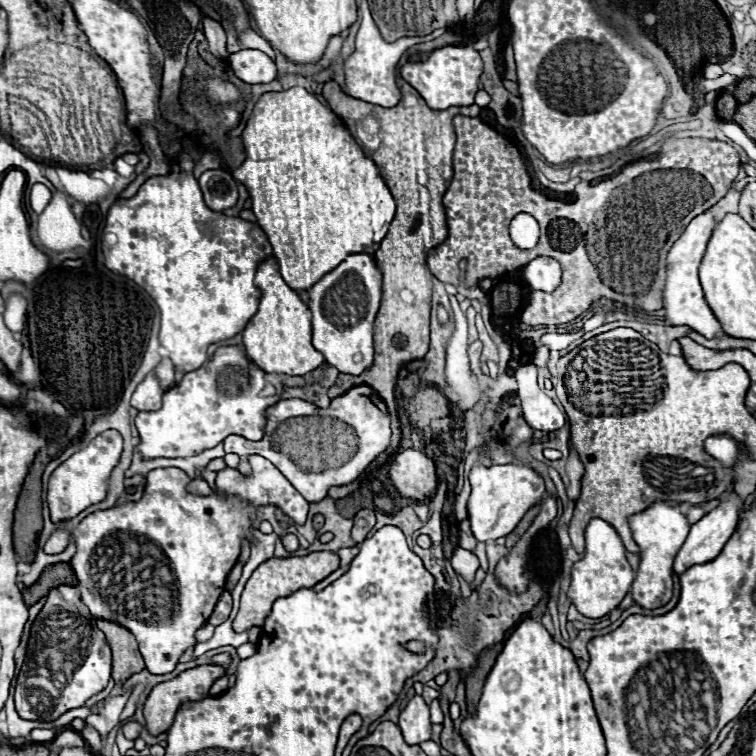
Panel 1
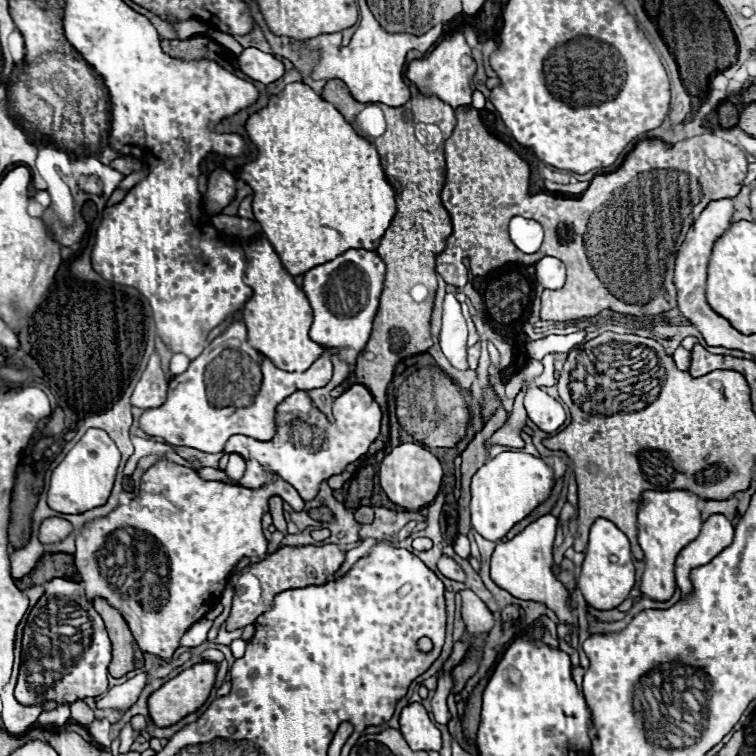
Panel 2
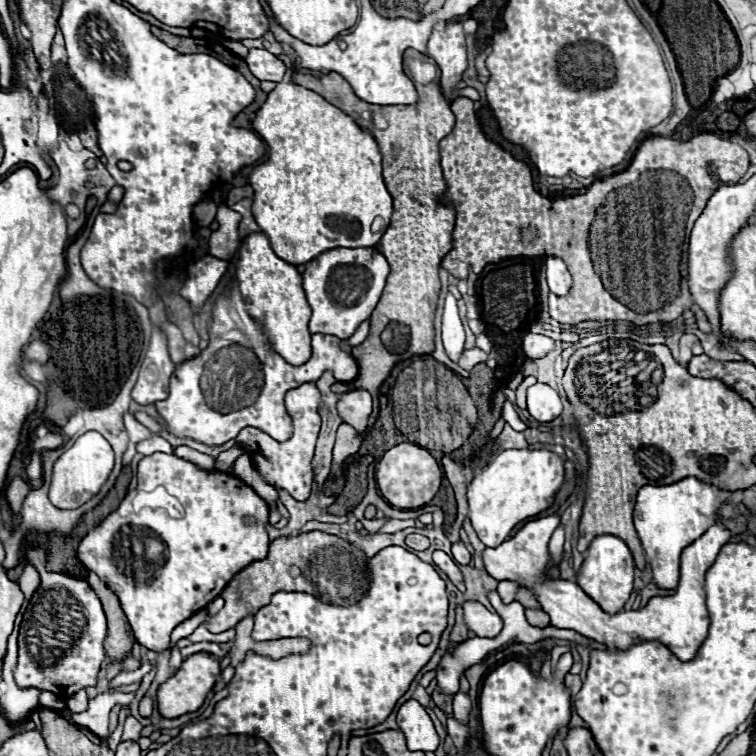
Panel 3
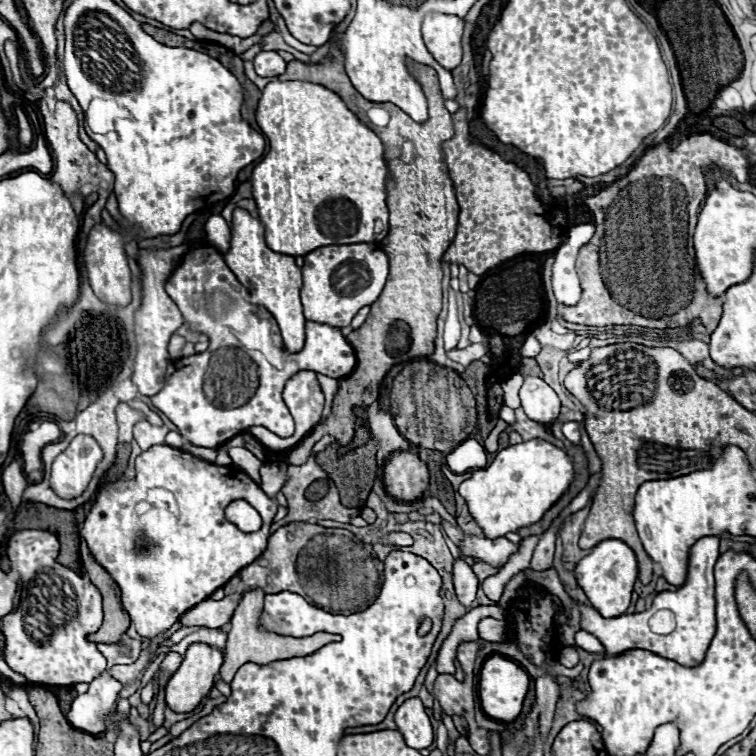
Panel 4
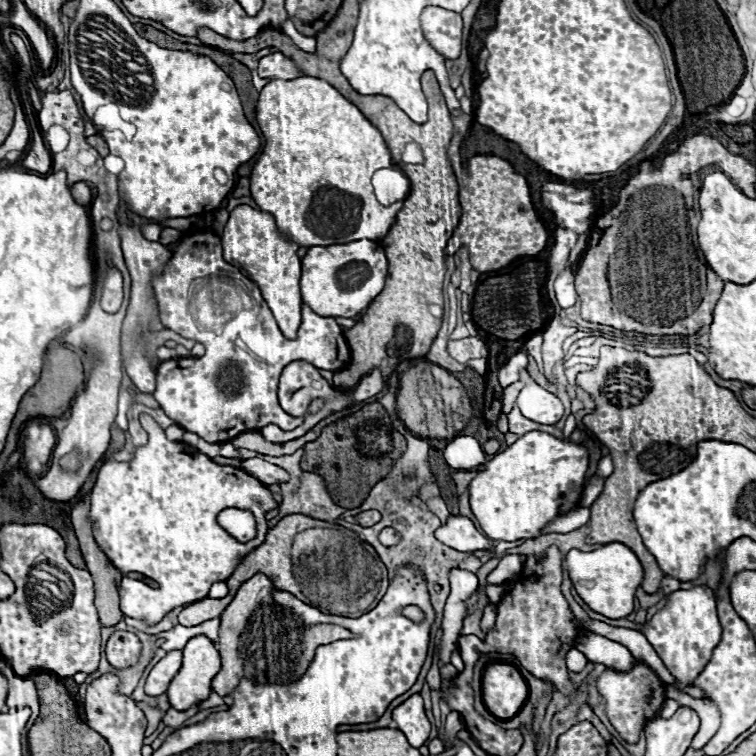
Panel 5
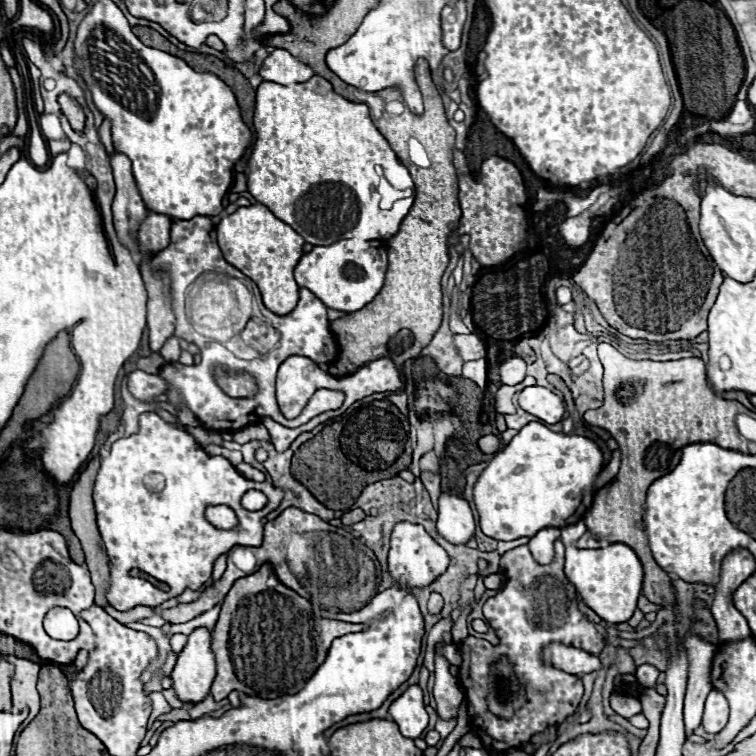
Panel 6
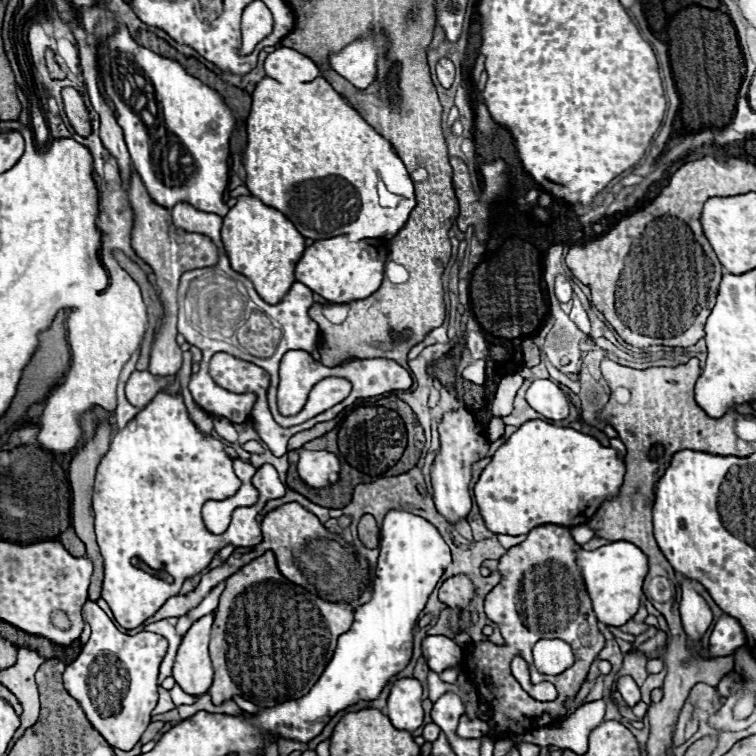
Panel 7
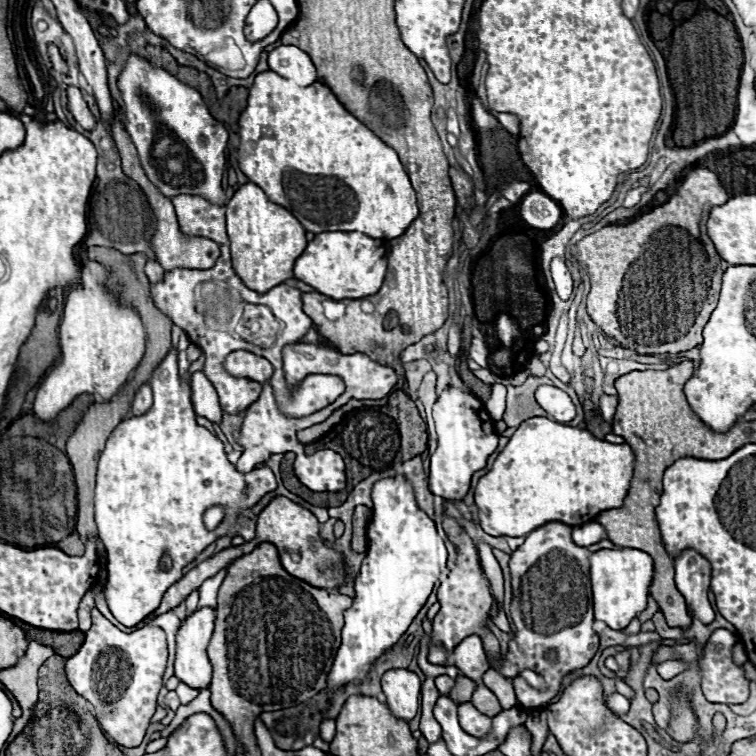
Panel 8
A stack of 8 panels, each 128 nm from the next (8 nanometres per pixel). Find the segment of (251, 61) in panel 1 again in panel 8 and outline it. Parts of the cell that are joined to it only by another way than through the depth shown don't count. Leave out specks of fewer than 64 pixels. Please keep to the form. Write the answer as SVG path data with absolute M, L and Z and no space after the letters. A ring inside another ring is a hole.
M278 46L268 56L272 72L294 80L298 86L310 86L316 80L316 68L310 56L298 46Z

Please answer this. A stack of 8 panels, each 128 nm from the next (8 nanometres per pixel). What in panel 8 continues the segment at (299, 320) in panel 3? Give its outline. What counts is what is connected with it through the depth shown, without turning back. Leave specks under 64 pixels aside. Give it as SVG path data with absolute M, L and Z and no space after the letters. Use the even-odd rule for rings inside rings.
M252 182L240 186L226 210L226 230L230 238L232 266L240 280L256 292L266 292L294 278L294 262L306 248L304 226L282 206L270 202L264 190Z

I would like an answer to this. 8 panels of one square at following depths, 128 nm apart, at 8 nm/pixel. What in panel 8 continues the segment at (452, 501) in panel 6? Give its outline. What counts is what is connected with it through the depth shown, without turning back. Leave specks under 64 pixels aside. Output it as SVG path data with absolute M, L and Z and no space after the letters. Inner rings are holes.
M448 392L438 396L434 404L434 422L438 432L438 448L430 458L430 492L446 500L460 500L470 488L470 478L486 466L488 456L498 448L500 434L484 404L470 392Z

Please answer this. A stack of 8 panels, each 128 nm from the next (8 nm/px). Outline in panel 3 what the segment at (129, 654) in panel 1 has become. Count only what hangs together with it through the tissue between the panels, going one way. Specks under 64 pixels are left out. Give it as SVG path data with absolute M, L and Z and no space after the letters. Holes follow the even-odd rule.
M88 572L88 582L94 588L94 592L98 594L98 598L104 606L106 618L108 618L108 634L104 638L104 648L110 658L122 662L134 644L132 628L120 608L116 594L94 572Z

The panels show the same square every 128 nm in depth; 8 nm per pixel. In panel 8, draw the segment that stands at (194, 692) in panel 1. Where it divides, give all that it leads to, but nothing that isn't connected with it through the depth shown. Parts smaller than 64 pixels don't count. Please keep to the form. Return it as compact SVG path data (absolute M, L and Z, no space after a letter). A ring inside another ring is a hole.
M200 608L182 620L176 632L176 662L174 674L190 688L208 688L212 666L206 656L206 646L214 632L214 608Z

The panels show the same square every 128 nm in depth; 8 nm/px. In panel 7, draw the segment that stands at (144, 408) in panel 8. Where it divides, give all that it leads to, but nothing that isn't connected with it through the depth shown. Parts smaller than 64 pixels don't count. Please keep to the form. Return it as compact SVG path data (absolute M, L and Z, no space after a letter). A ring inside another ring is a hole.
M134 372L126 384L126 396L132 406L144 408L152 402L152 398L166 386L170 386L174 378L154 378L150 372Z

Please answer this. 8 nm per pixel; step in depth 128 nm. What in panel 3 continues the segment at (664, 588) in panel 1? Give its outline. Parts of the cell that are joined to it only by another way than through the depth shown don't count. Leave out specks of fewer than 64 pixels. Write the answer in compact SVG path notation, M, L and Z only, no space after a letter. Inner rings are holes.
M684 478L666 486L642 486L636 496L634 524L642 540L646 560L652 566L654 582L660 588L672 590L678 586L680 578L680 554L690 542L698 540L714 522L722 518L736 516L736 504L730 498L720 498L720 494L730 494L726 488L706 484L698 478Z

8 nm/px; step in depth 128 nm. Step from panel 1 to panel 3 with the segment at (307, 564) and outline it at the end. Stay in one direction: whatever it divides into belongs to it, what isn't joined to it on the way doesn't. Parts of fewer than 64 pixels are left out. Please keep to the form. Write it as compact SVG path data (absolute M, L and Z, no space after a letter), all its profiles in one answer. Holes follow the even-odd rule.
M318 530L304 532L298 536L282 536L282 538L272 540L270 552L264 560L256 560L256 562L248 564L228 582L228 586L222 592L222 598L226 602L224 608L218 614L210 614L208 610L204 610L206 612L204 626L214 634L224 632L228 628L234 628L238 624L238 618L244 618L246 614L258 612L262 606L266 606L266 602L270 602L272 594L282 592L282 590L313 594L315 588L310 586L310 582L306 582L304 570L306 570L306 562L310 560L314 550L318 550L318 546L346 546L346 550L350 550L348 541L332 534L318 532Z

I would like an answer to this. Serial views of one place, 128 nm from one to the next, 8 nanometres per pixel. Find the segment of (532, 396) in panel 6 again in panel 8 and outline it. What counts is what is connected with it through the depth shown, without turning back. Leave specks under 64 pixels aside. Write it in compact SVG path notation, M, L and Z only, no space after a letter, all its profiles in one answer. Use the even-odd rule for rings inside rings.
M540 386L536 390L536 400L556 422L566 424L576 416L576 406L572 404L570 396L556 386Z

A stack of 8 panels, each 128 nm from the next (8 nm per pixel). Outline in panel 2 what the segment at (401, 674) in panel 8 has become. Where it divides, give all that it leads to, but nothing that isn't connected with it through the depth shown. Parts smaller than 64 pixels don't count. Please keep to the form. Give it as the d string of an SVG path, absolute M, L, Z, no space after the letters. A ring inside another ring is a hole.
M418 702L408 704L400 714L400 732L404 734L408 746L414 752L428 752L428 750L440 750L442 748L442 736L440 730L430 720L426 708Z

